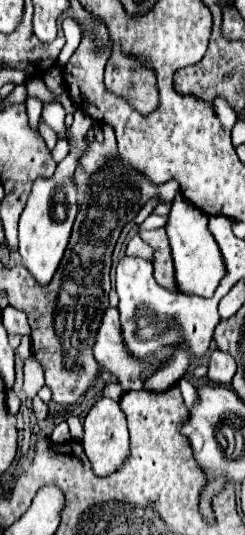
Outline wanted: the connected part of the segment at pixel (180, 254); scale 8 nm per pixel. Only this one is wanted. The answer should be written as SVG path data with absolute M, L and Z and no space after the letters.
M180 192L170 202L170 212L166 220L166 234L170 240L172 256L174 256L174 268L176 268L176 284L180 292L184 294L198 294L210 298L222 278L226 276L226 264L222 258L222 252L208 228L208 214L194 208Z

